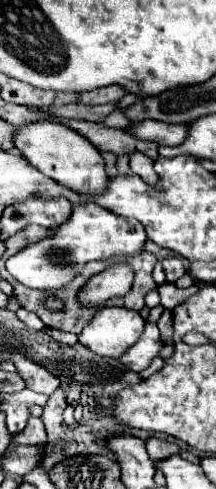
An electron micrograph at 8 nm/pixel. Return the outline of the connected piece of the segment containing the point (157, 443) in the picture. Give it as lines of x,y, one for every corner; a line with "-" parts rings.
150,438
146,442
146,448
148,448
148,454
154,462
160,462
164,458
170,458
172,454
180,454
180,448
172,442
166,442
166,440
160,440
160,438

